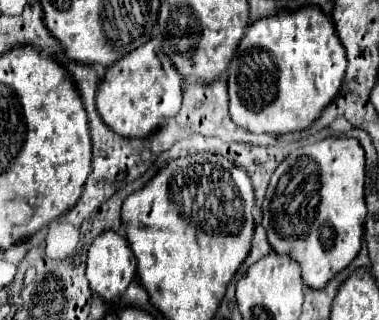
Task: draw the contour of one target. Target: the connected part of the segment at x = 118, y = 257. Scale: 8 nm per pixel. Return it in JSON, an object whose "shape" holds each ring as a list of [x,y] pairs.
{"shape":[[[103,230],[87,248],[87,280],[105,300],[115,300],[125,292],[137,270],[137,260],[129,242],[115,230]]]}

